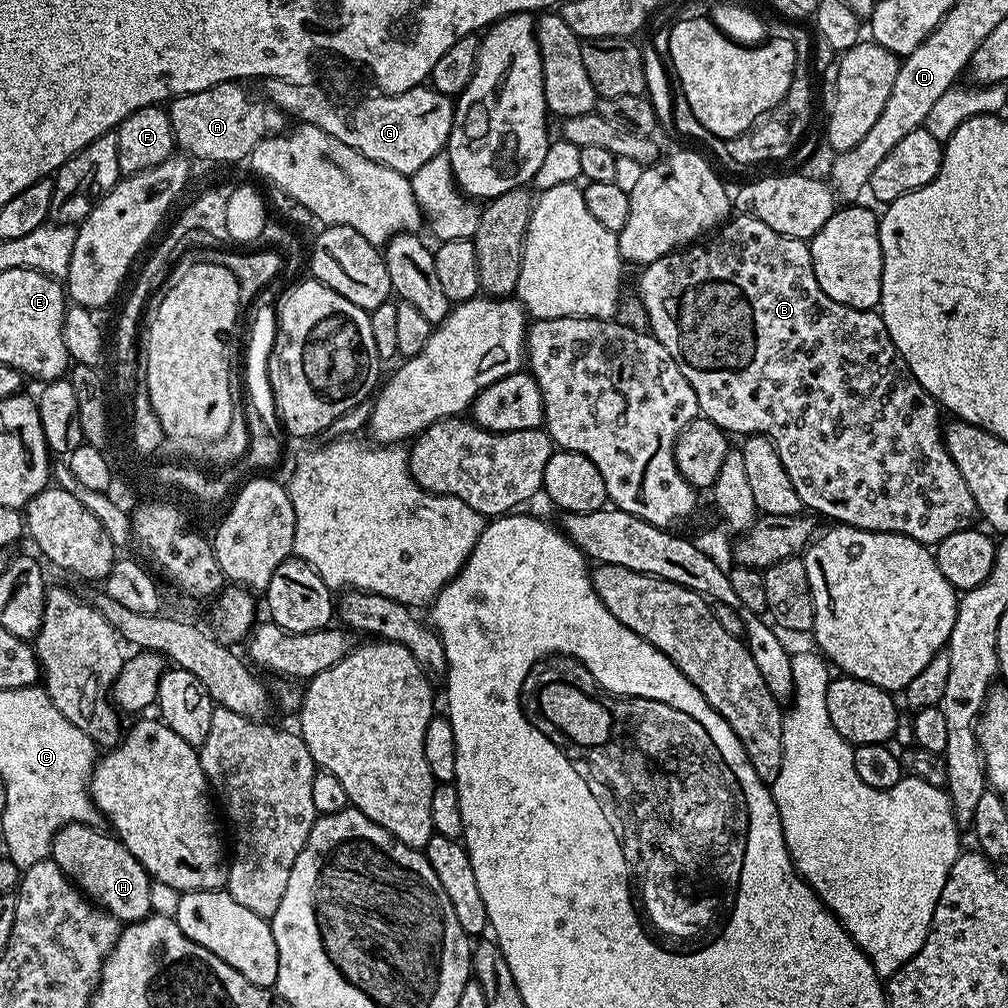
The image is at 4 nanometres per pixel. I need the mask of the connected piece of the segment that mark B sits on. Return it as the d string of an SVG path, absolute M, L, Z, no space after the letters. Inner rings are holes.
M736 214L719 225L703 242L693 242L645 264L641 272L644 273L640 276L638 299L648 316L647 327L651 335L658 342L662 342L666 350L670 350L670 358L678 362L678 370L686 374L686 382L694 386L700 415L729 434L737 432L737 437L740 438L770 438L770 442L774 442L774 450L778 450L778 458L782 458L782 466L786 466L786 474L790 474L790 482L794 482L794 490L798 490L798 498L802 498L805 509L813 513L821 512L836 524L846 524L850 528L861 528L867 532L897 532L898 535L914 538L925 546L940 544L942 538L950 538L950 534L958 534L958 530L966 530L977 523L974 494L970 494L966 478L962 478L958 466L954 466L954 458L950 458L944 445L942 423L940 424L942 412L936 399L920 385L918 378L914 378L910 366L906 366L879 311L851 308L842 302L834 302L834 298L830 298L830 294L826 294L826 290L818 286L812 249L805 241L778 234L778 230L770 230L766 222L758 222L758 218L753 216Z

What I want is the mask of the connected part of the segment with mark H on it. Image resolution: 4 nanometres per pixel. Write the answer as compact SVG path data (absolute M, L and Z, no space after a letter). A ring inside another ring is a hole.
M68 824L52 841L50 858L93 905L103 908L121 922L145 920L152 912L150 890L153 881L121 840L100 830L90 824Z

